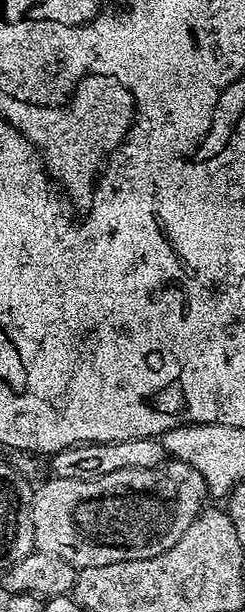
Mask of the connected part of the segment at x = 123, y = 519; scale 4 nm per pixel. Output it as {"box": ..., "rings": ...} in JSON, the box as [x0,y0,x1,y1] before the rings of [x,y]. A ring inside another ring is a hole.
{"box":[33,458,207,569],"rings":[[[175,458],[155,469],[119,469],[119,473],[107,473],[107,477],[98,479],[46,479],[46,483],[33,487],[34,548],[51,553],[51,557],[63,557],[63,561],[78,569],[115,565],[119,561],[143,561],[167,553],[167,549],[183,537],[187,525],[201,514],[201,502],[207,499],[201,474]]]}

